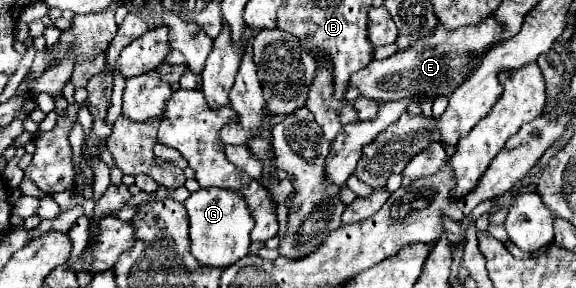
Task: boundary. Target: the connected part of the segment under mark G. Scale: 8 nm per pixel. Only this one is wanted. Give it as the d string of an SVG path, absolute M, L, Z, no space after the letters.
M220 187L198 189L184 201L184 207L188 211L192 255L202 265L224 269L224 267L236 263L238 259L242 259L244 255L248 255L250 231L254 227L254 219L240 193L220 189Z

